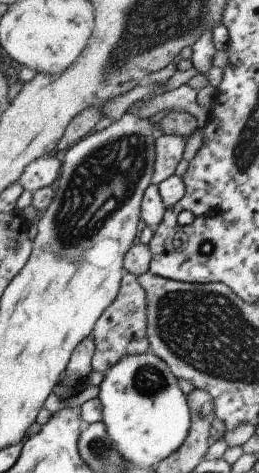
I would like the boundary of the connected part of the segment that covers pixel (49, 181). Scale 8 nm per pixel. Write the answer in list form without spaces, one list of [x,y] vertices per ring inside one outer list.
[[[42,156],[31,161],[17,179],[23,189],[34,193],[44,186],[52,186],[59,176],[61,163],[54,156]]]

